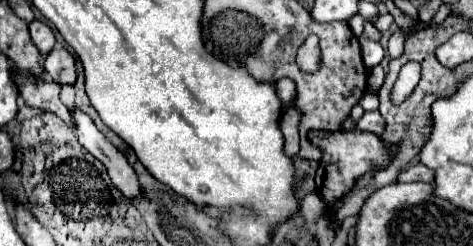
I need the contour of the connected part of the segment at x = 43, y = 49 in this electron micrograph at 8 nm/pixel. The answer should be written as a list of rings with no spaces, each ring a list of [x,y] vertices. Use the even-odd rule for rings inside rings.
[[[39,20],[31,22],[31,24],[29,24],[29,30],[31,30],[31,38],[33,38],[35,46],[39,48],[39,52],[41,52],[43,56],[47,56],[47,54],[53,50],[53,44],[55,44],[55,34],[53,34],[53,30],[51,30],[47,24],[39,22]]]

